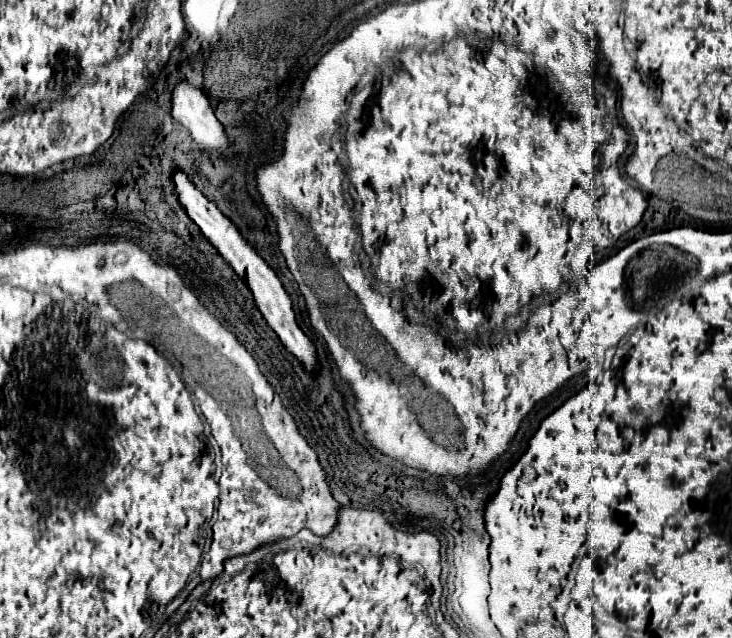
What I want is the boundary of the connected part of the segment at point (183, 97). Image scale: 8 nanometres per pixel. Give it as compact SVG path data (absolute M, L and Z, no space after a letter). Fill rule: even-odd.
M187 82L179 84L173 92L173 118L183 124L193 142L209 152L225 152L231 142L225 136L223 124L215 118L209 108L209 100L203 90L189 86Z

